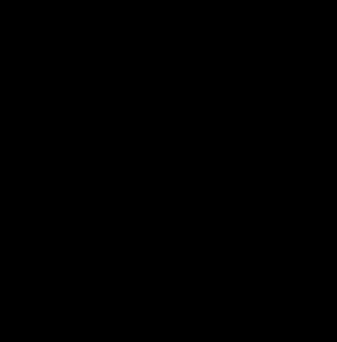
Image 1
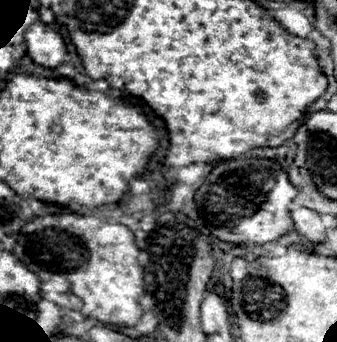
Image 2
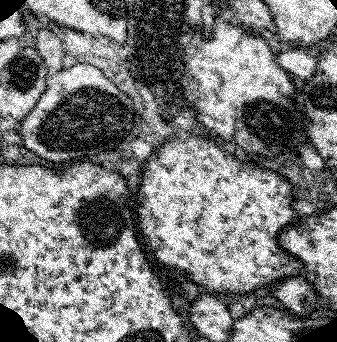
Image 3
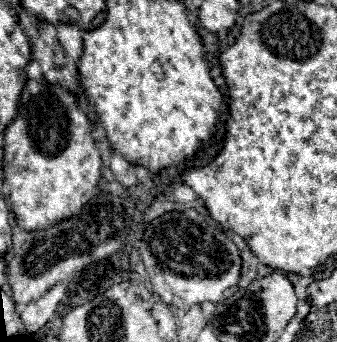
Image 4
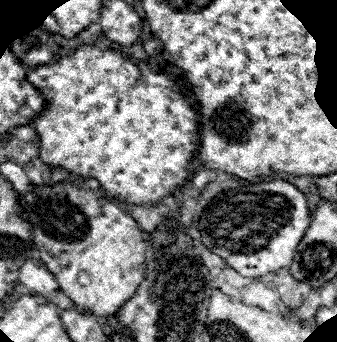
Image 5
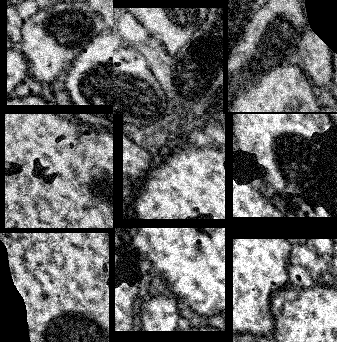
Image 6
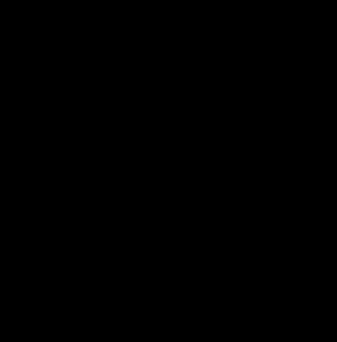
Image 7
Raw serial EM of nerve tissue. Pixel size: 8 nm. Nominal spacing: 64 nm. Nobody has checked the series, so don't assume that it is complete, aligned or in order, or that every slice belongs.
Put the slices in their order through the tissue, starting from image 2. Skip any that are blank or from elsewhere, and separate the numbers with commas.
2, 4, 6, 5, 3

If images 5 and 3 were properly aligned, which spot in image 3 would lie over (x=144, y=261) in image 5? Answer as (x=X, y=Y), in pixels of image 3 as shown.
(x=194, y=81)

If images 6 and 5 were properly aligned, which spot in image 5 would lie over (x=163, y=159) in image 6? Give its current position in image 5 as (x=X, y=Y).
(x=184, y=167)

